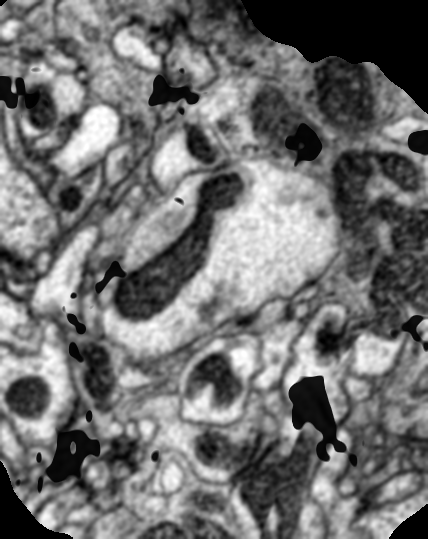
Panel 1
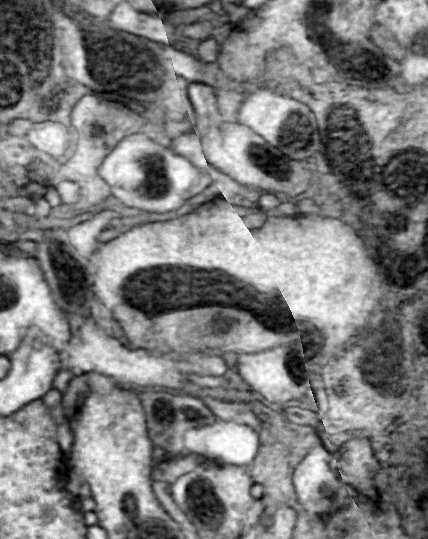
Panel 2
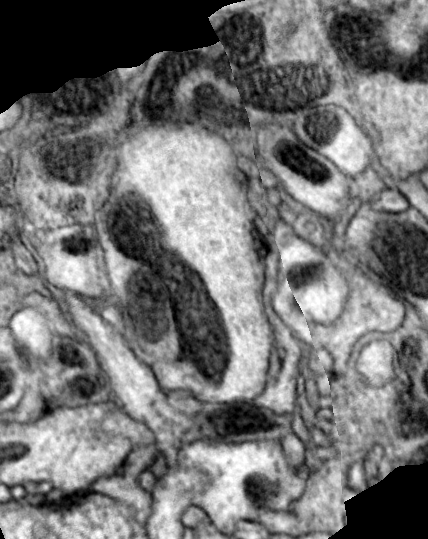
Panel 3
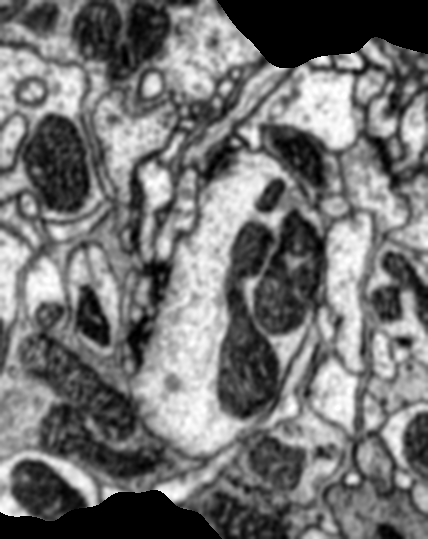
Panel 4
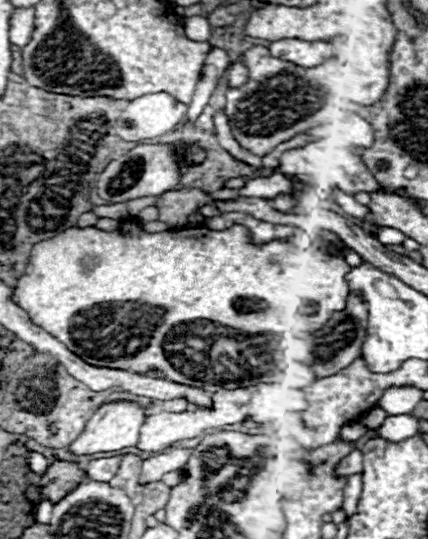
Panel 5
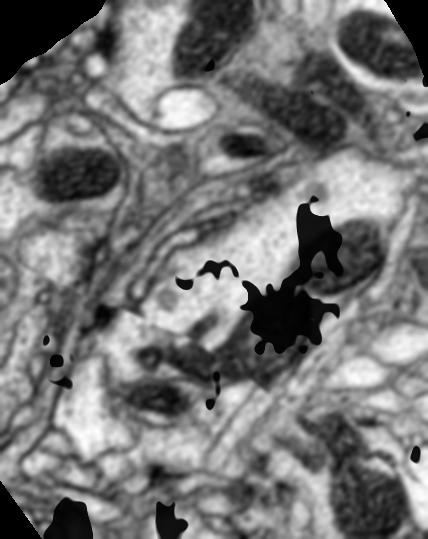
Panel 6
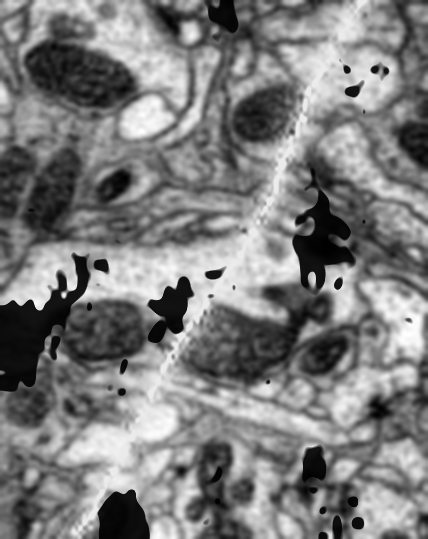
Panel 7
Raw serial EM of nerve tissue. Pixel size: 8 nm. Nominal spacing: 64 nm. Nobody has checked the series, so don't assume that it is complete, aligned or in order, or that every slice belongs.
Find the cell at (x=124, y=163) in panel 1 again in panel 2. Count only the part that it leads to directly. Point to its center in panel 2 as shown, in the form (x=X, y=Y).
(x=225, y=412)

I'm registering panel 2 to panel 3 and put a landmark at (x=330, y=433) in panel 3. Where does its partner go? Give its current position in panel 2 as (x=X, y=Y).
(x=24, y=209)

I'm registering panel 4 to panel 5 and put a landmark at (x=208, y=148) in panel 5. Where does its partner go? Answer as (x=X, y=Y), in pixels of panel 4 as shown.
(x=89, y=246)

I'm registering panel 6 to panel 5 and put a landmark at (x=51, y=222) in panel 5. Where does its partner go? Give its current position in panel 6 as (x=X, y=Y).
(x=324, y=137)

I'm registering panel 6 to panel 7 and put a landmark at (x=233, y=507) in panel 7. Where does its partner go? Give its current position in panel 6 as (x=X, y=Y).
(x=332, y=471)

